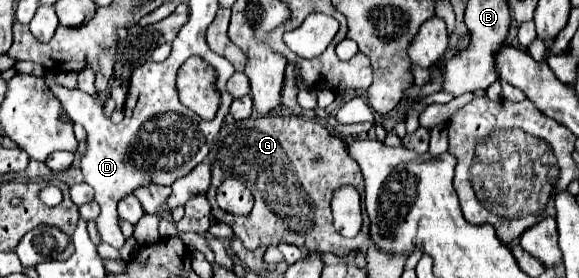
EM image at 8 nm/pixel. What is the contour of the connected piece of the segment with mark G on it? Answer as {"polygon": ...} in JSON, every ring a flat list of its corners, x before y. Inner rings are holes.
{"polygon":[[273,114,245,118,221,128,221,140,213,148,209,160,213,168,213,182,207,190,211,214,215,220,229,224,247,250,285,242,319,254,331,252,335,256,355,256,369,248,367,216,363,230,351,240,341,238,333,228,329,202,335,188,351,184,357,190,363,190,363,174,357,162,347,156,347,144,329,134,321,124,297,116],[225,178,241,180,251,190,255,208,247,216,233,216,217,206,215,194]]}

